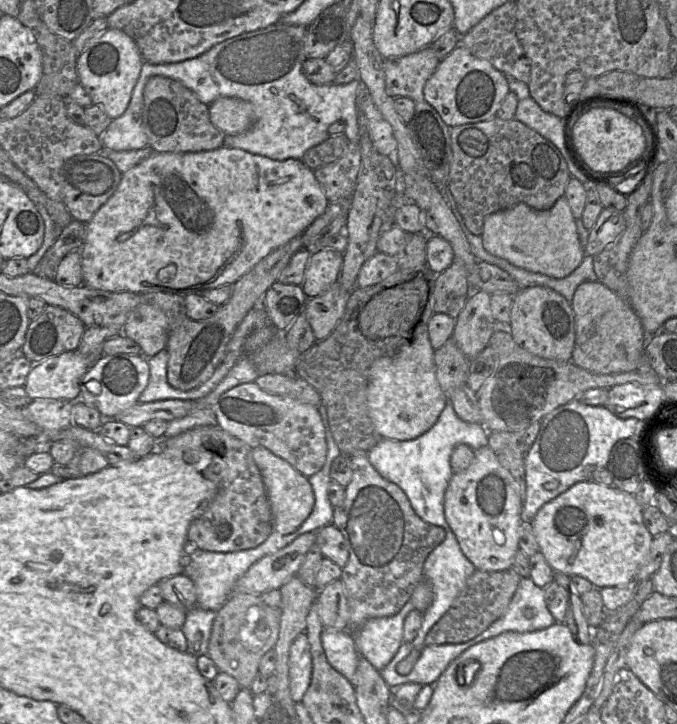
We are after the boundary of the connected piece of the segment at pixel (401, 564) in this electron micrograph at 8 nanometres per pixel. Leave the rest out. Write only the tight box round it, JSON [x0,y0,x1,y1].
[332,452,445,635]

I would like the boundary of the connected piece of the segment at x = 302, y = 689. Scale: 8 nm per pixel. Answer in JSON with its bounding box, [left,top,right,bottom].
[288,632,312,704]

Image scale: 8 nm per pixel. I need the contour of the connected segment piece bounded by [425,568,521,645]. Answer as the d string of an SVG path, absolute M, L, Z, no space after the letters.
M512 568L497 572L476 570L448 611L430 629L425 644L461 644L474 639L505 613L520 580L521 577Z

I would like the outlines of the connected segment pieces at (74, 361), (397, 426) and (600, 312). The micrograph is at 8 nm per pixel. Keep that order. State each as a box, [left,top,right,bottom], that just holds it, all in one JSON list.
[[23,350,91,401],[368,325,448,440],[570,281,647,374]]

